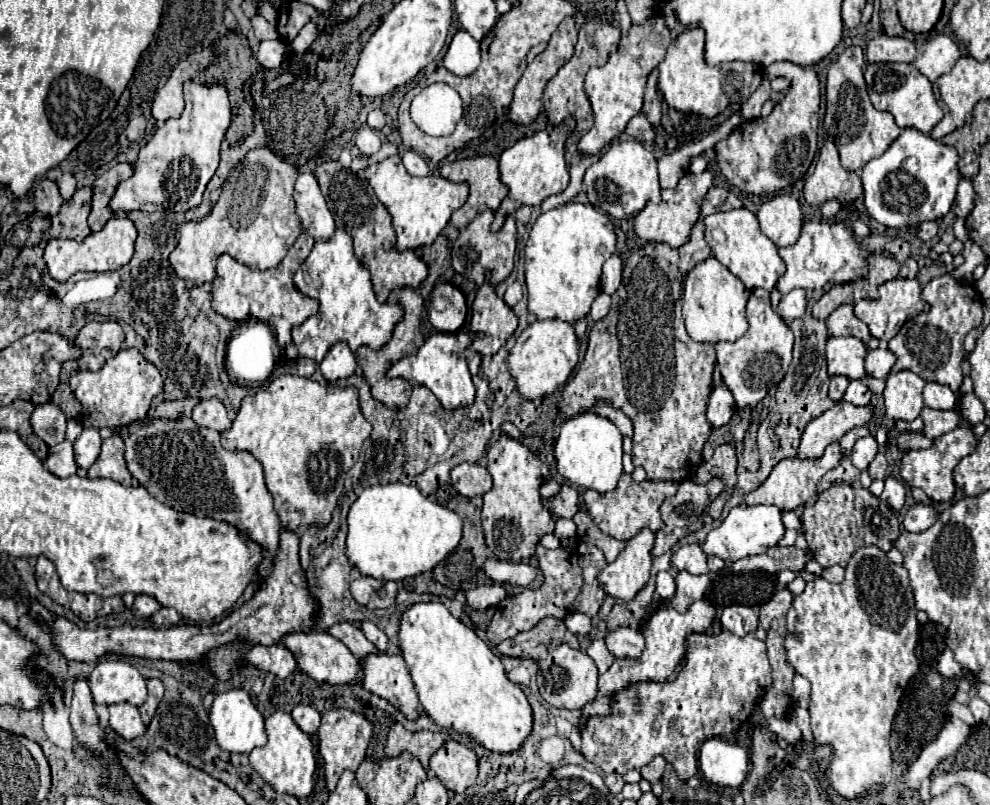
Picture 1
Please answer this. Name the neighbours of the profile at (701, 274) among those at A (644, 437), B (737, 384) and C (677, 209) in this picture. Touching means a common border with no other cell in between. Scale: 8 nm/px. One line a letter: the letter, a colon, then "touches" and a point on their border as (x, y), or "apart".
A: touches (682, 304)
B: touches (747, 323)
C: apart

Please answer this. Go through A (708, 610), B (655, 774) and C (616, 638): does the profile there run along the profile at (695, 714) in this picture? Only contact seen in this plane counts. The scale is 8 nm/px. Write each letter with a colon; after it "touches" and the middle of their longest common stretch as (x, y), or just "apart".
A: touches (618, 691)
B: touches (653, 758)
C: apart

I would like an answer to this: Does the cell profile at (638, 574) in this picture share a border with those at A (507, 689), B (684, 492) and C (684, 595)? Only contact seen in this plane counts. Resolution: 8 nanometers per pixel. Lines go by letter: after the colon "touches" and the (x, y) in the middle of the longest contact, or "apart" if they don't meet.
A: apart
B: touches (653, 545)
C: apart

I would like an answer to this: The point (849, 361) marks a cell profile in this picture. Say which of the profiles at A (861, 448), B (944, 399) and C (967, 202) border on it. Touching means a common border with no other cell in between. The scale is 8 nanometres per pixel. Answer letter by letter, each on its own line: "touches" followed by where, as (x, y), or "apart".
A: apart
B: apart
C: apart

